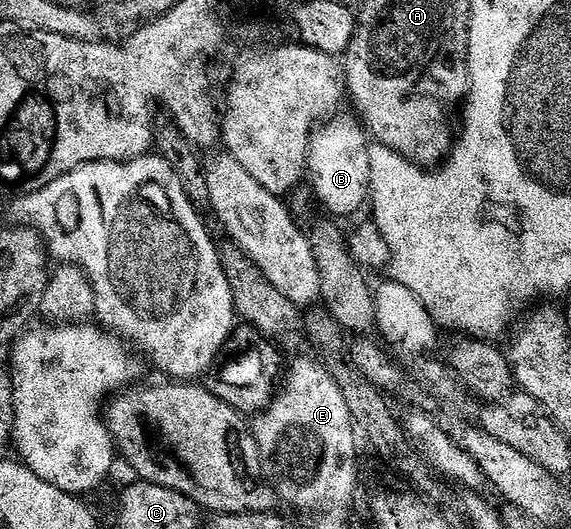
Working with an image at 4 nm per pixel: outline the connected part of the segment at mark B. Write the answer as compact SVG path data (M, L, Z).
M338 116L312 128L306 146L305 179L318 201L330 216L347 217L366 206L369 197L370 156L372 142L364 128Z

